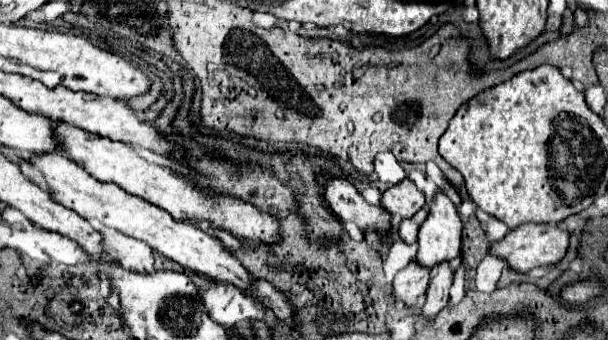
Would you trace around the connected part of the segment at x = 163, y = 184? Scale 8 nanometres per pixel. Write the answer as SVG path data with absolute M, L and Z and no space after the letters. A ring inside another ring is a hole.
M61 121L55 123L53 133L55 133L55 139L57 139L59 151L69 155L73 161L81 163L89 175L93 175L99 181L117 183L127 193L143 197L145 201L169 211L175 219L195 217L195 219L201 219L201 221L209 221L215 229L229 231L235 237L249 237L249 239L255 239L255 241L261 241L261 243L275 243L279 239L277 219L271 217L269 213L263 213L257 207L253 207L245 201L233 199L233 197L219 197L219 199L207 197L205 193L197 191L191 181L177 177L167 167L145 161L125 143L105 139L101 135L83 131L79 127L73 127L73 125L61 123Z

